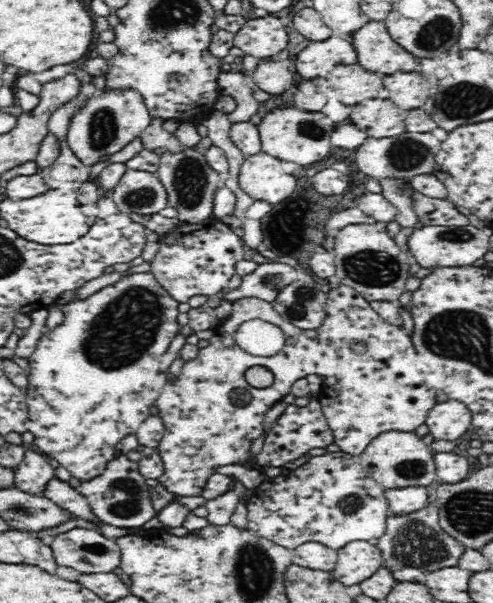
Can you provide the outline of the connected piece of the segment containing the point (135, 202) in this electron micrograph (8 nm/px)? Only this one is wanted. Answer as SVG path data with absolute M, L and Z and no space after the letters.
M127 169L110 196L119 213L158 213L167 208L167 193L156 174Z

